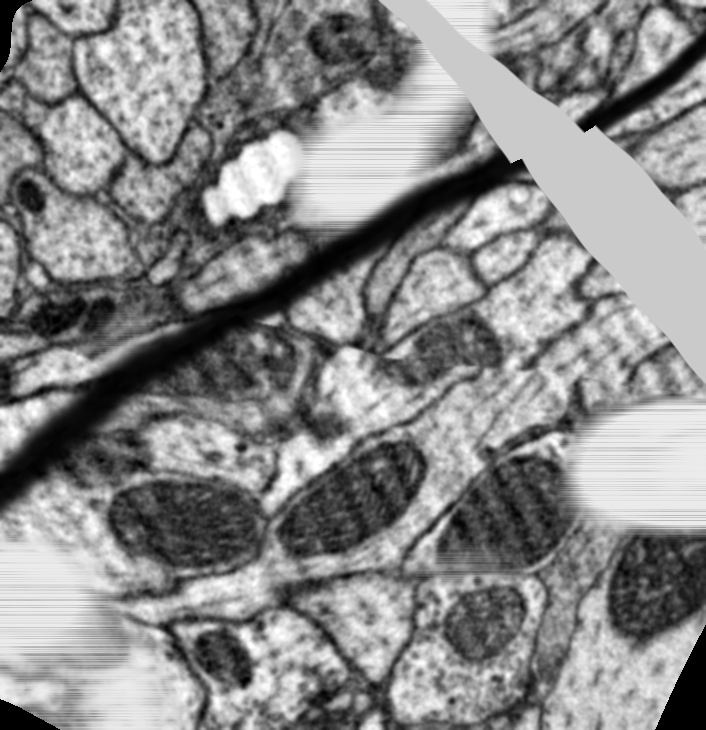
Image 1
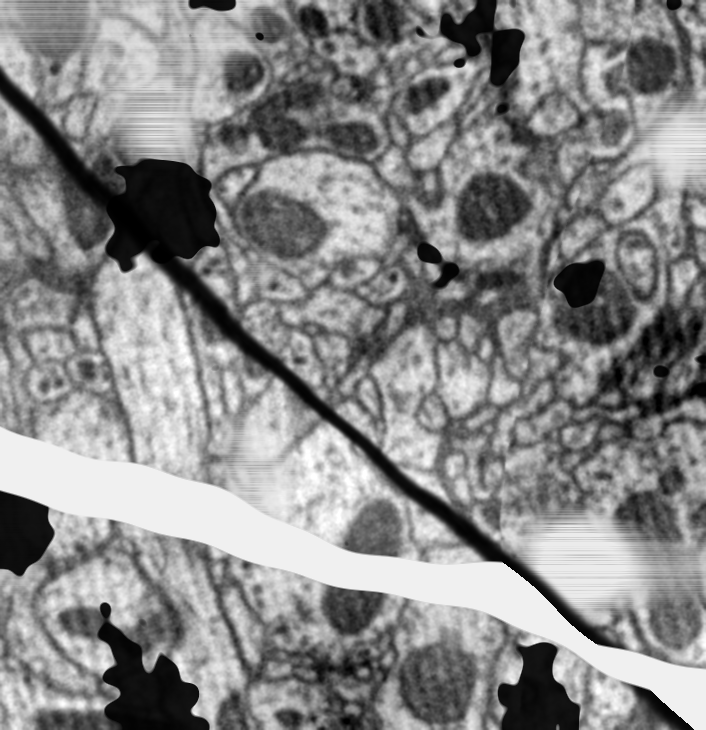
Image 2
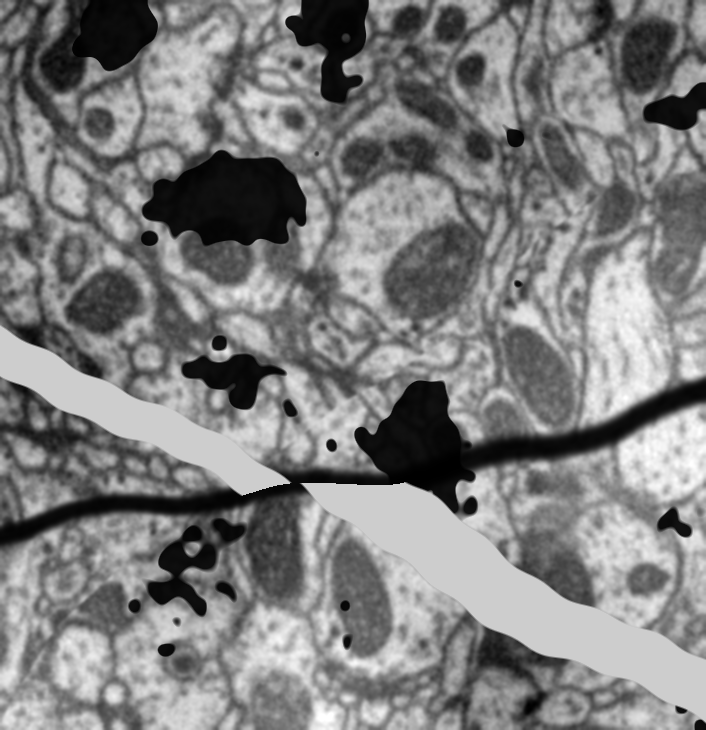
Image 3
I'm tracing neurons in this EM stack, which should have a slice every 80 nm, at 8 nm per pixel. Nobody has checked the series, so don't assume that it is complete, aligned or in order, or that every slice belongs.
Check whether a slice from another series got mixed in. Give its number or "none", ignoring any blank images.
1

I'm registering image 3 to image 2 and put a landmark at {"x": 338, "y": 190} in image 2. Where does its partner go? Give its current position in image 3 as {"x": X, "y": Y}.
{"x": 373, "y": 230}

